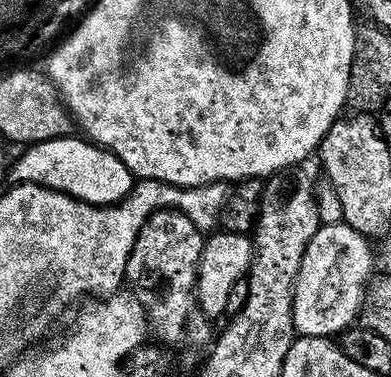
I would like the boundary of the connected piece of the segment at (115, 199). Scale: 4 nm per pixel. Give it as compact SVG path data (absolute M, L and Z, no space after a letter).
M77 136L57 137L54 141L29 146L23 152L26 154L18 161L17 180L27 185L43 185L46 189L74 197L89 205L118 205L134 189L134 173L128 171L124 163L120 163L115 153L109 153L101 145Z

